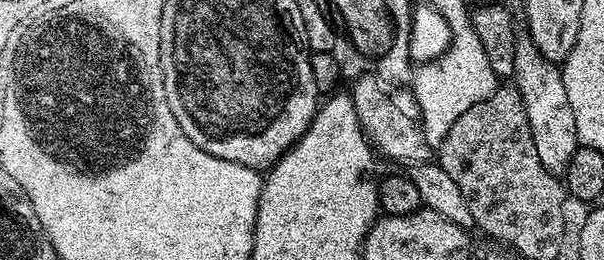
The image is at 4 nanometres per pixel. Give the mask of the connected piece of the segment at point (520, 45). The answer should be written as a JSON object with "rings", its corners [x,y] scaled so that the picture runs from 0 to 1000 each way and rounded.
{"rings":[[[877,142],[856,146],[849,258],[853,265],[849,319],[863,358],[863,388],[869,388],[869,435],[876,450],[876,496],[882,512],[882,558],[889,558],[889,604],[896,604],[896,635],[921,665],[937,662],[949,588],[962,554],[955,527],[955,465],[949,465],[949,419],[942,404],[942,369],[935,362],[934,277],[891,196],[889,173]]]}

